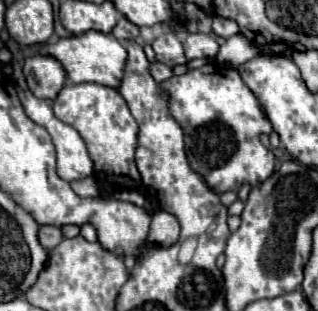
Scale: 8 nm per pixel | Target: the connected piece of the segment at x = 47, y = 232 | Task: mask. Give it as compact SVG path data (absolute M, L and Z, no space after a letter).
M42 225L40 227L40 243L46 249L54 249L62 239L64 239L64 235L62 235L60 227L52 227L52 225Z

